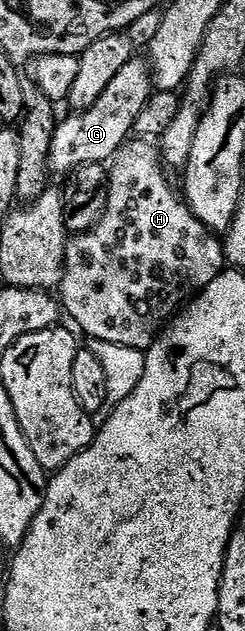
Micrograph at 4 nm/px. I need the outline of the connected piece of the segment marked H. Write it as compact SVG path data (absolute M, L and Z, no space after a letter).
M132 139L124 144L116 152L115 157L110 162L110 176L108 178L108 202L106 211L102 219L90 231L77 233L69 236L68 246L64 252L64 278L61 279L58 286L58 297L62 302L62 309L65 314L68 313L76 320L75 328L81 334L85 333L85 338L94 341L105 341L106 343L122 343L122 347L134 347L135 349L147 350L157 337L160 336L165 325L180 312L182 306L191 301L196 294L200 293L226 268L226 258L224 256L224 246L221 238L212 230L207 229L195 215L190 211L187 200L172 186L172 181L168 178L169 170L166 168L166 162L157 146L148 139Z

